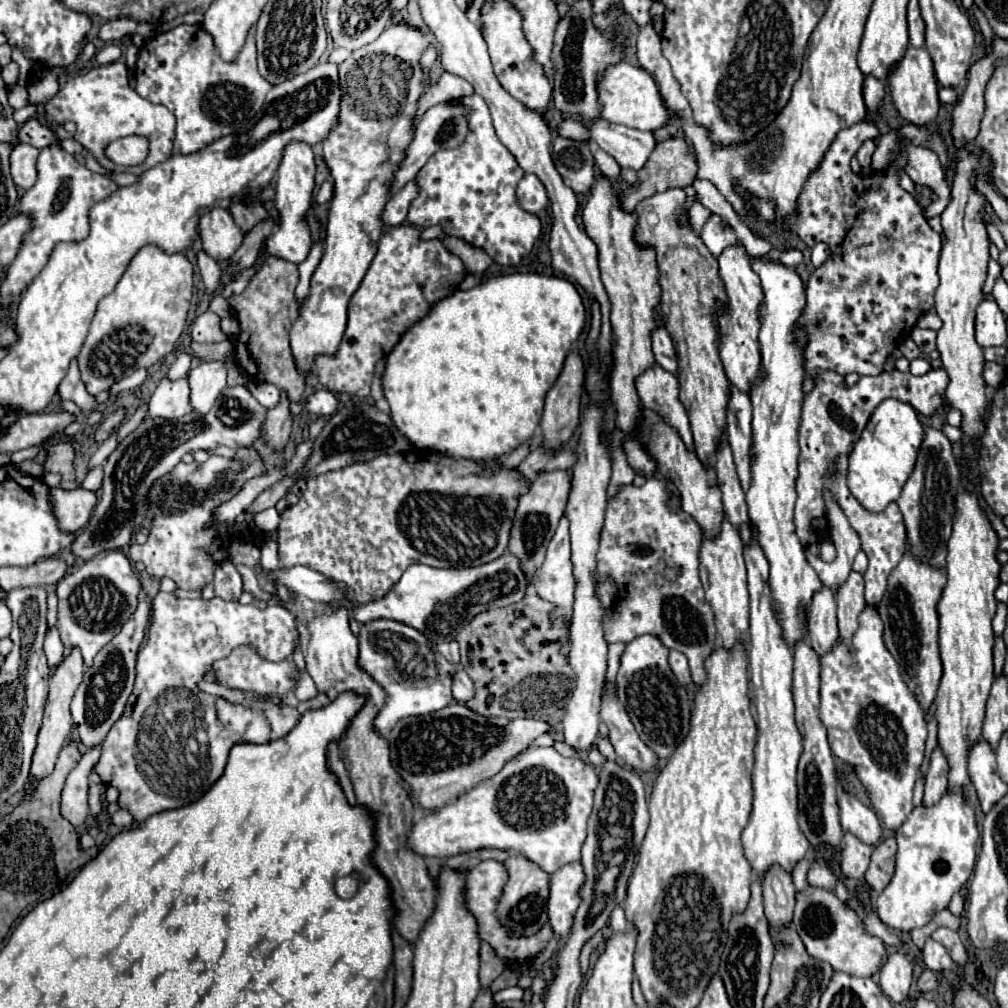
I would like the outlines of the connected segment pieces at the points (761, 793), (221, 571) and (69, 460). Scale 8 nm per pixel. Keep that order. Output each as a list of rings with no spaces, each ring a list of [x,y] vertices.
[[[753,529],[753,545],[745,549],[745,563],[747,563],[747,587],[749,587],[749,597],[751,597],[751,615],[749,615],[749,633],[751,633],[751,647],[749,647],[749,667],[751,667],[751,683],[753,683],[753,693],[755,693],[755,707],[757,707],[757,727],[759,727],[759,737],[755,745],[755,769],[753,769],[753,811],[749,825],[743,829],[741,843],[745,857],[751,865],[751,869],[757,875],[757,881],[763,883],[767,871],[777,863],[785,873],[793,873],[795,865],[807,855],[809,851],[809,841],[803,835],[799,821],[797,821],[797,761],[803,753],[803,737],[795,725],[795,705],[793,705],[793,695],[791,695],[791,681],[793,681],[793,653],[785,645],[781,637],[781,627],[775,619],[775,613],[771,609],[771,593],[767,587],[767,573],[769,565],[767,559],[763,557],[763,551],[759,549],[755,541],[755,529]]]
[[[223,561],[217,569],[215,569],[215,577],[213,577],[213,585],[215,585],[215,595],[231,601],[231,599],[239,599],[241,591],[243,591],[243,579],[235,567],[233,561]]]
[[[59,441],[57,445],[53,445],[47,453],[45,459],[45,473],[59,473],[61,479],[61,487],[63,489],[73,489],[75,487],[75,449],[71,447],[71,443],[67,441]]]

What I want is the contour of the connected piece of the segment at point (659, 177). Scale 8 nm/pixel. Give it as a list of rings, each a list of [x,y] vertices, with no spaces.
[[[671,137],[671,139],[667,139],[667,141],[663,141],[659,145],[659,149],[655,151],[655,157],[651,157],[651,161],[647,161],[647,165],[637,173],[639,185],[631,187],[629,191],[625,191],[621,195],[623,209],[625,211],[633,211],[635,205],[641,199],[645,199],[645,197],[651,197],[655,193],[661,193],[661,191],[667,191],[667,189],[675,189],[675,187],[687,187],[687,185],[693,183],[695,173],[697,173],[697,157],[689,151],[687,141],[681,139],[681,137]]]

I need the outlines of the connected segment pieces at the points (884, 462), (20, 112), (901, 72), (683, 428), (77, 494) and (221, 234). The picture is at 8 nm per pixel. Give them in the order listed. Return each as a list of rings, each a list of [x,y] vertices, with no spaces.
[[[887,399],[873,411],[867,429],[855,443],[855,449],[849,457],[847,475],[849,491],[869,513],[881,513],[889,503],[899,499],[903,485],[915,469],[915,457],[923,437],[925,427],[909,403]]]
[[[28,104],[26,107],[17,109],[14,112],[14,119],[18,125],[22,125],[25,121],[29,120],[37,112],[37,106]]]
[[[915,47],[907,49],[905,57],[899,61],[897,69],[889,77],[889,89],[891,89],[893,103],[905,121],[923,127],[937,119],[937,113],[941,107],[937,97],[937,79],[935,79],[933,61],[925,49],[915,49]]]
[[[655,365],[647,369],[635,381],[637,393],[647,409],[653,409],[663,417],[665,425],[673,427],[689,451],[693,451],[693,437],[687,421],[687,411],[679,401],[679,381],[675,375],[667,373],[663,367]]]
[[[55,487],[51,489],[51,503],[55,505],[59,525],[63,525],[65,531],[77,531],[87,525],[97,503],[97,493],[83,487],[75,487],[73,491],[63,491],[61,487]]]
[[[215,207],[205,213],[199,221],[199,231],[203,249],[217,261],[229,259],[243,241],[243,233],[235,225],[233,215],[223,207]]]

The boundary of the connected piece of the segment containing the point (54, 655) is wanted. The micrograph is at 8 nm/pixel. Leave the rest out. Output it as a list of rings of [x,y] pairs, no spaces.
[[[51,627],[51,629],[47,631],[47,637],[45,637],[45,655],[47,655],[49,667],[59,665],[59,661],[61,661],[63,655],[65,655],[65,647],[63,647],[63,643],[61,643],[61,637],[59,637],[57,627]]]

